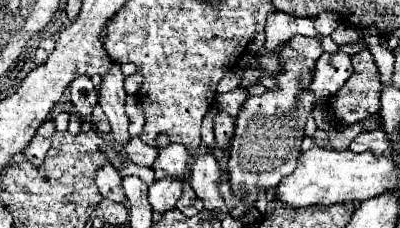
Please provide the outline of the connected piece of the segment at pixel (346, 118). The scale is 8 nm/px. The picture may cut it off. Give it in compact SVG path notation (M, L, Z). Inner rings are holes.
M368 48L352 56L354 72L330 98L334 116L344 124L356 124L380 110L380 72Z

